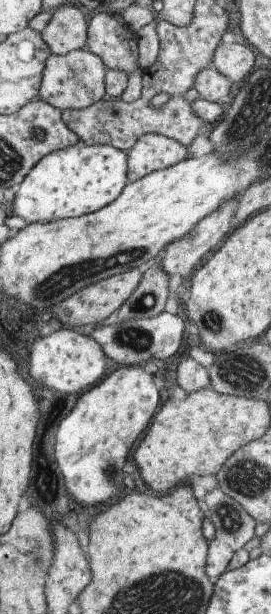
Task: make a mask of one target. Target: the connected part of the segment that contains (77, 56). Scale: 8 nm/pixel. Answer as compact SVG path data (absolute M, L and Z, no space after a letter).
M86 49L72 51L66 55L50 54L44 61L38 97L60 111L83 109L100 101L105 96L104 75L106 69L102 61Z

